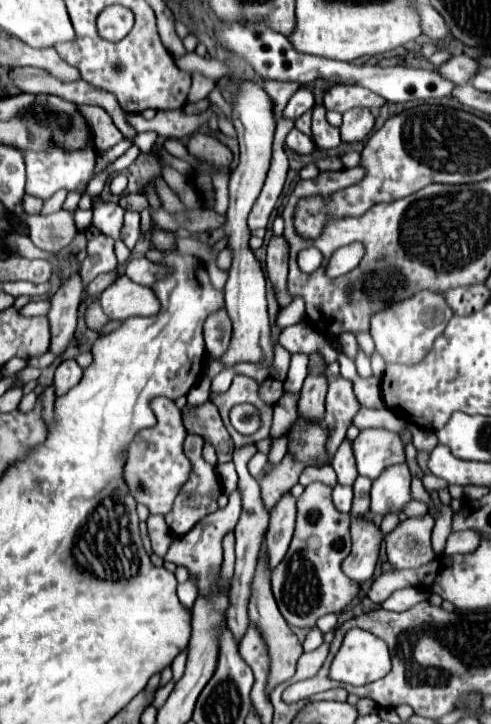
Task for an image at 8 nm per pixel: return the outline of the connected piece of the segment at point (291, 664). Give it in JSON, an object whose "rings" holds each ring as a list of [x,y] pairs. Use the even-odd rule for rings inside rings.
{"rings":[[[262,557],[258,561],[256,567],[256,577],[252,583],[252,597],[250,597],[250,605],[248,605],[248,615],[250,619],[258,625],[268,649],[270,649],[270,659],[272,659],[272,669],[270,669],[270,679],[268,679],[268,687],[266,693],[270,693],[278,683],[290,679],[294,675],[296,669],[296,661],[302,655],[302,643],[296,639],[296,635],[290,631],[288,623],[284,621],[284,617],[278,611],[278,605],[274,601],[274,595],[270,591],[270,569],[262,563]]]}

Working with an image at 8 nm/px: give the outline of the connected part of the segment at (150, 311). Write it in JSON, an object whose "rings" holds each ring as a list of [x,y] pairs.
{"rings":[[[126,275],[118,277],[102,295],[100,305],[108,319],[124,321],[132,315],[156,315],[160,303],[150,287],[130,281]]]}

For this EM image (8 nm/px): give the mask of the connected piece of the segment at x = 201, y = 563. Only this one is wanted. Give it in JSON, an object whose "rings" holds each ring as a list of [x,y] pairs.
{"rings":[[[240,489],[230,493],[230,501],[224,509],[214,511],[212,515],[206,515],[200,523],[196,523],[196,527],[186,533],[184,537],[176,537],[174,543],[170,545],[164,561],[172,561],[180,567],[186,567],[190,571],[190,577],[196,579],[198,585],[198,595],[210,599],[216,591],[216,579],[222,567],[222,539],[226,533],[236,529],[236,523],[240,519],[240,511],[242,511],[242,499],[240,499]]]}

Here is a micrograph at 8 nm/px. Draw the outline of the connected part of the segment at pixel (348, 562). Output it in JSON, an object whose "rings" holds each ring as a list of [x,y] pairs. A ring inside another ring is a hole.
{"rings":[[[352,519],[350,533],[352,533],[352,551],[344,559],[342,571],[358,585],[362,585],[374,575],[382,533],[368,519]]]}

